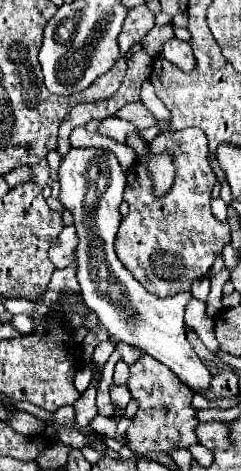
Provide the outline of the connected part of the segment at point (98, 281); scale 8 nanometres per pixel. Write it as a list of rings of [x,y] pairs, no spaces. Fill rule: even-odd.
[[[73,148],[61,160],[57,172],[61,182],[59,200],[73,212],[75,228],[79,228],[79,246],[75,256],[79,264],[77,280],[81,284],[83,302],[97,314],[111,336],[145,350],[145,354],[165,364],[195,392],[201,394],[207,390],[211,372],[185,338],[183,310],[191,300],[191,292],[175,294],[171,298],[157,298],[133,278],[115,254],[113,242],[121,224],[119,204],[125,190],[125,170],[115,154],[101,148]]]

